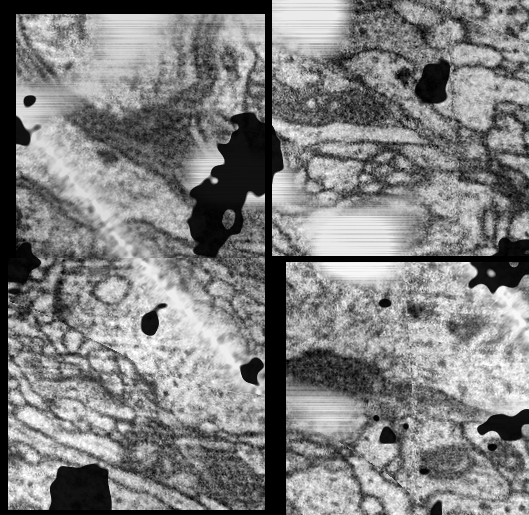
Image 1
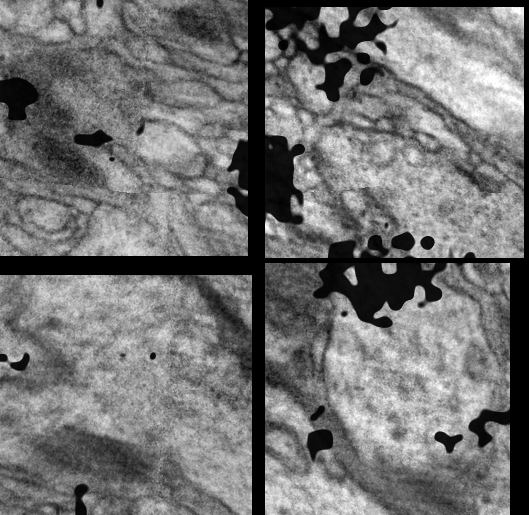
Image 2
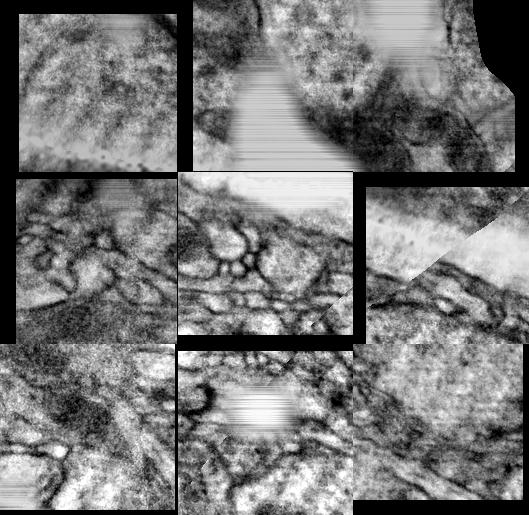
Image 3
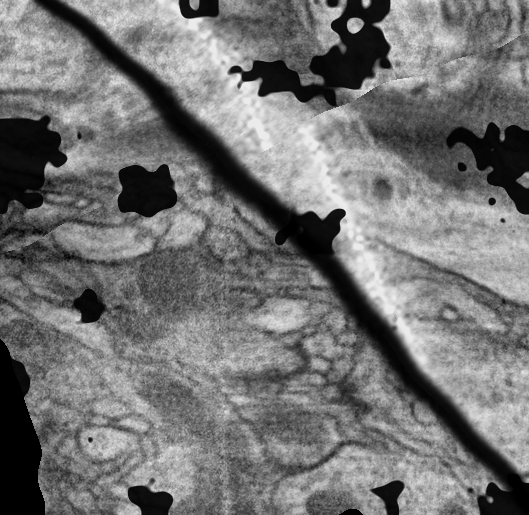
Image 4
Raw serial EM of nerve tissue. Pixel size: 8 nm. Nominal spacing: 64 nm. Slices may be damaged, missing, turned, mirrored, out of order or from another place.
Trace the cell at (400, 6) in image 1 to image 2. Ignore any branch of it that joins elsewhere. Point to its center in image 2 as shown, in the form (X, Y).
(144, 76)

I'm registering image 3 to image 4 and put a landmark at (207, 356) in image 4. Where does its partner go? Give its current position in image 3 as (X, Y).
(121, 376)

